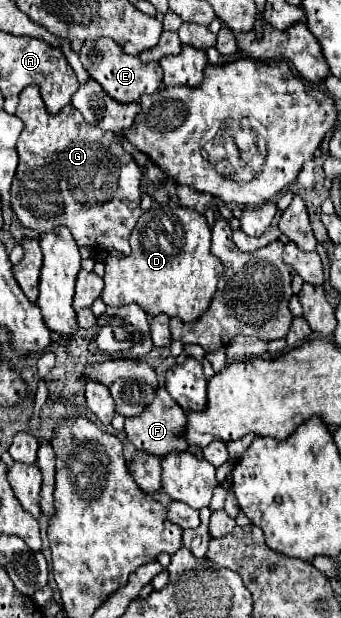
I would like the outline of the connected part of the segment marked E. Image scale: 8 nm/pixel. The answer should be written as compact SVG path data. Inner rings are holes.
M99 38L99 40L89 40L83 42L81 46L81 64L89 72L89 76L101 84L101 88L121 104L131 104L139 102L143 94L153 94L161 86L163 70L158 62L143 63L138 56L127 55L121 52L121 48L111 40L111 38Z

